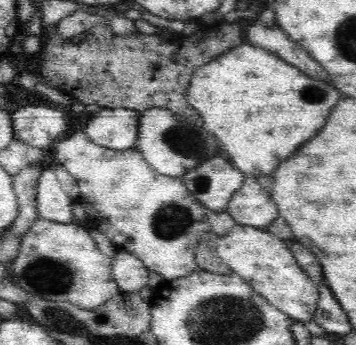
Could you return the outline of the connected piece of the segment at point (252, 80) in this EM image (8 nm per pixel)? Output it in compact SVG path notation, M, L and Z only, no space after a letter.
M243 42L228 51L217 57L217 61L213 60L195 71L187 91L187 100L203 119L201 127L205 127L223 143L227 155L233 159L232 164L239 171L251 175L269 175L279 165L279 161L285 161L297 147L309 141L327 123L331 109L340 99L340 91L330 84L303 75L299 69L285 63L267 49Z

